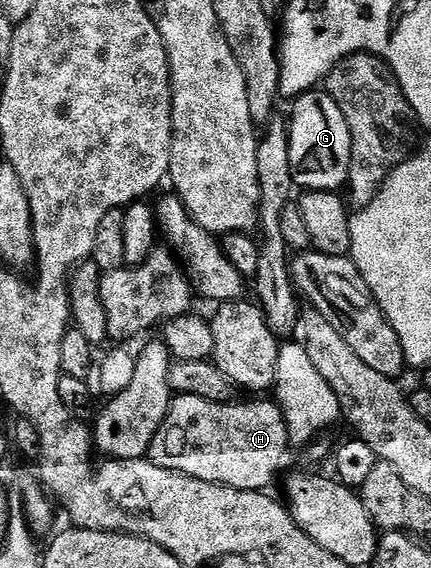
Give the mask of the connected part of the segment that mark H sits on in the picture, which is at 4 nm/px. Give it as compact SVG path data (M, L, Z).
M177 396L171 402L160 429L154 435L148 456L150 462L164 469L179 471L188 477L196 477L200 481L222 483L232 489L266 491L286 459L286 447L291 446L290 434L277 402L270 400L269 403L266 397L251 399L254 399L251 403L213 403L204 401L204 397Z

